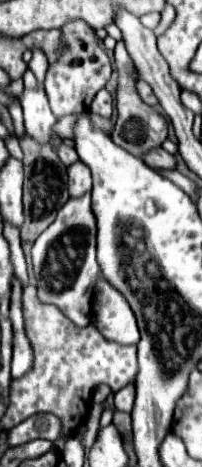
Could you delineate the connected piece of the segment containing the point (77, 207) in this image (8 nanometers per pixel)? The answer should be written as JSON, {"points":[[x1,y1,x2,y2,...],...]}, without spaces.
{"points":[[90,193,86,197,70,199,56,221,36,239,32,247,32,265,36,275,38,299,56,305,74,325,86,327,90,323,92,293,102,277,96,263,96,217,90,207]]}

